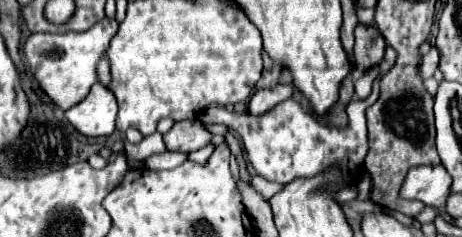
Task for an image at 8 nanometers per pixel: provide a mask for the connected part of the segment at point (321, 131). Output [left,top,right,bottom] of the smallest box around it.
[200,75,381,185]

